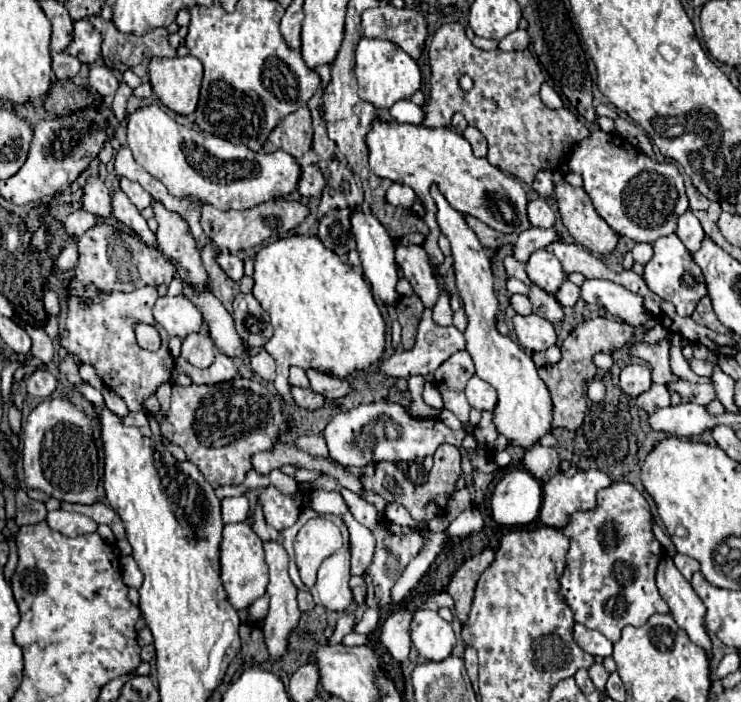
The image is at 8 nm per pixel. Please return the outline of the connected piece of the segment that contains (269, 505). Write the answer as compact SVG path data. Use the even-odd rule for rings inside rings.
M274 486L264 488L264 492L258 496L258 502L264 510L264 518L270 526L274 526L276 530L284 530L288 526L292 526L298 520L298 514L306 502L306 494L308 488L298 488L296 496L284 496L280 490L276 490Z

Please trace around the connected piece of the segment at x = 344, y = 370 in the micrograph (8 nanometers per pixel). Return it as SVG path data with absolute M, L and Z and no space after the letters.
M294 234L290 238L280 238L268 246L264 246L254 260L254 298L262 304L262 308L270 314L274 336L260 348L251 348L250 357L265 350L276 360L276 380L274 388L284 398L286 404L290 398L288 382L289 368L298 366L305 370L314 369L330 372L340 378L352 376L356 370L368 370L376 362L380 362L384 352L384 330L386 324L382 314L372 298L372 290L362 274L354 272L350 264L344 264L332 250L328 250L318 236L300 236Z

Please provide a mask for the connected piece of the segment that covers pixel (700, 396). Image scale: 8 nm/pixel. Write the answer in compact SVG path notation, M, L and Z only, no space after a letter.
M678 380L678 382L668 384L668 388L672 392L680 392L684 402L707 405L716 398L712 384L694 384L694 382L688 382L688 380Z

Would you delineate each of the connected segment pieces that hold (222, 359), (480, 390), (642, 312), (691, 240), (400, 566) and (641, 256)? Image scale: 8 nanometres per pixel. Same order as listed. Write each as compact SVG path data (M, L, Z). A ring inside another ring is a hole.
M218 354L216 360L212 362L212 366L208 366L204 370L194 368L184 358L178 358L176 360L176 370L186 372L192 378L194 384L218 384L218 382L228 382L228 380L238 376L238 368L234 364L234 360L224 356L224 354Z
M472 376L466 384L466 398L470 402L472 408L478 410L492 410L496 406L496 390L492 386L488 386L488 382L484 382L478 376Z
M586 280L582 284L582 300L588 304L604 306L612 316L628 322L630 326L642 326L646 330L656 326L656 320L644 306L644 298L640 298L640 294L632 294L616 282Z
M686 210L680 220L678 220L678 230L676 230L676 236L684 242L684 246L690 250L690 252L696 252L700 248L700 242L706 238L706 232L702 230L698 218Z
M382 520L378 524L378 528L374 530L374 538L376 538L376 552L374 552L374 560L368 566L364 578L368 584L368 594L366 594L366 606L386 606L392 602L390 590L396 582L396 578L400 578L400 574L406 570L408 562L412 558L416 558L416 554L422 550L424 546L424 538L418 530L414 528L404 528L404 526L396 526L392 522Z
M636 244L632 248L632 256L638 264L648 264L652 260L652 244Z

